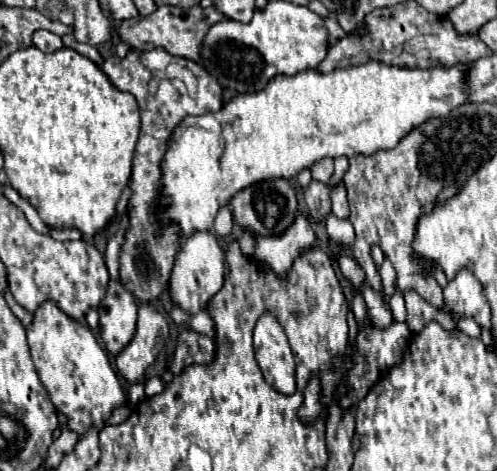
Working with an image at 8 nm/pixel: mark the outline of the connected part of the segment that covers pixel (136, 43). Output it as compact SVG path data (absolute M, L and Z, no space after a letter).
M164 5L158 7L152 15L146 17L132 17L120 23L118 27L118 35L120 41L140 49L140 51L148 51L148 49L156 49L156 47L164 47L168 53L178 55L178 57L186 57L192 61L200 61L200 45L204 35L208 33L208 29L218 23L224 21L226 17L212 5L202 9L200 5L194 5L190 9L182 9L182 7L172 7L172 5Z

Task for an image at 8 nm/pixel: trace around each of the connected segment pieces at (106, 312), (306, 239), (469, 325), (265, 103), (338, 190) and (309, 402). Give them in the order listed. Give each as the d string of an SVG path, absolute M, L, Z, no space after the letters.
M110 281L106 297L98 307L100 339L110 355L118 355L134 337L136 311L138 303L132 293L128 293L120 281Z
M300 213L288 233L282 233L280 237L258 237L254 259L260 263L268 263L276 271L276 275L286 277L298 253L312 247L312 243L314 231L308 217Z
M450 313L450 315L452 315L452 318L457 322L460 331L471 337L480 337L481 327L473 318L460 317L456 315L456 313Z
M368 61L364 65L356 65L356 67L348 67L348 69L334 69L332 73L320 73L316 69L308 69L302 71L298 75L276 75L262 91L258 93L248 93L248 95L238 95L232 97L220 111L214 113L206 113L200 117L186 117L180 125L176 125L172 137L168 139L168 147L166 153L162 157L162 177L160 177L160 193L156 195L154 201L154 213L160 215L160 223L162 225L178 225L180 235L182 237L190 237L194 231L210 231L214 217L222 205L222 197L232 197L234 193L238 193L240 189L254 185L256 181L264 181L264 179L294 179L302 169L310 167L312 163L324 159L324 157L354 157L354 155L372 155L378 149L394 149L398 145L398 141L410 133L416 125L422 125L428 119L434 117L444 117L450 113L450 109L460 107L462 103L466 103L466 67L464 65L456 65L450 69L430 69L430 71L422 71L422 69L404 69L404 67L392 67L380 61Z
M340 181L336 187L332 187L332 213L338 217L338 219L348 219L348 195L346 195L346 189L344 189L344 183Z
M314 377L308 383L306 391L304 391L304 403L302 403L298 415L300 415L302 421L310 421L310 419L318 417L320 413L322 413L322 405L320 405L320 381L318 381L318 377Z

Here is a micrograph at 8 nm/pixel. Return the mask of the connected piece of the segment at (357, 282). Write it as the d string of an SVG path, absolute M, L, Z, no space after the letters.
M340 253L340 257L336 261L338 261L338 267L340 267L342 275L358 289L364 283L364 271L362 271L362 267L352 257L348 257L346 253Z

